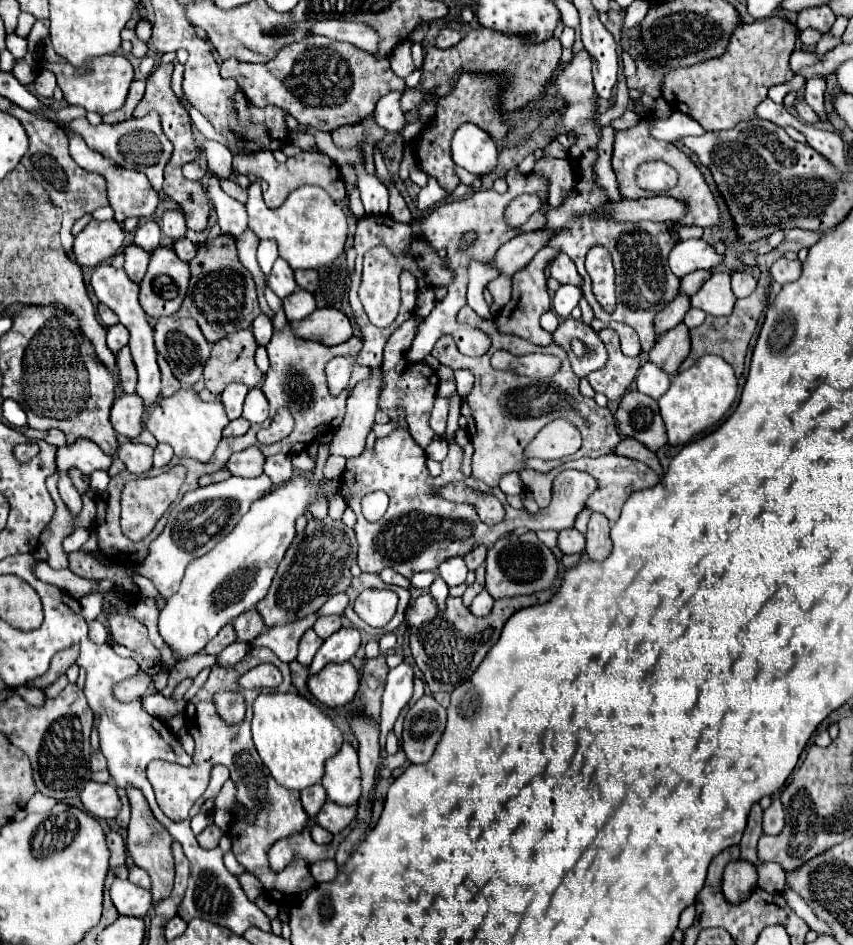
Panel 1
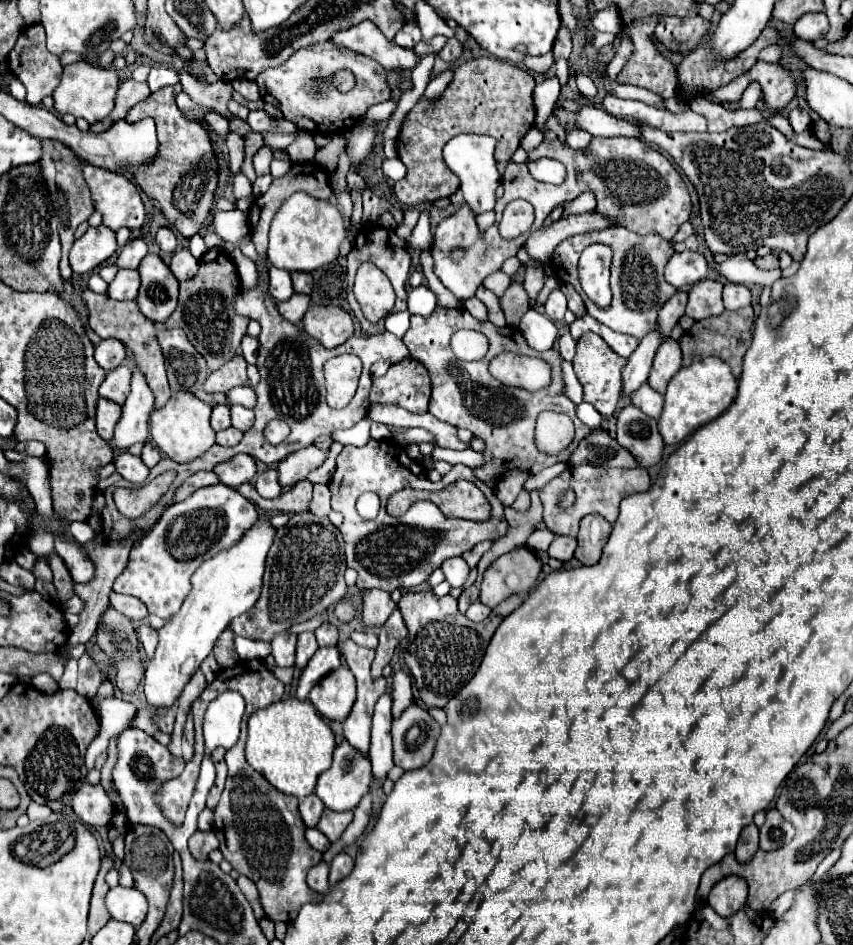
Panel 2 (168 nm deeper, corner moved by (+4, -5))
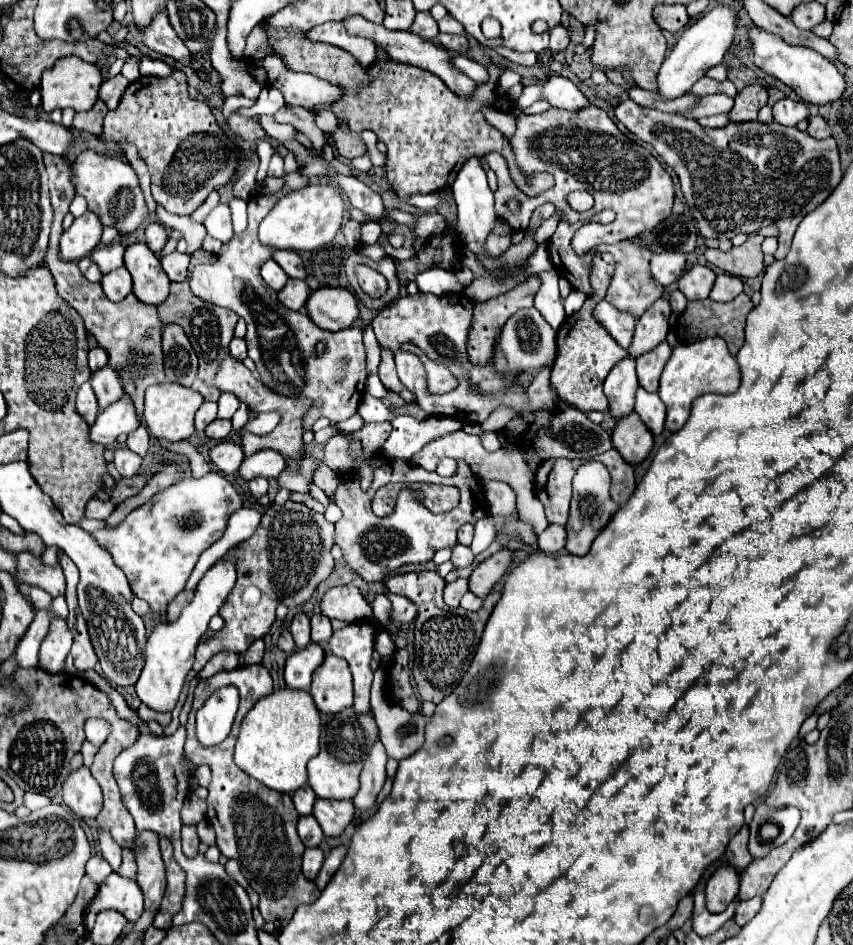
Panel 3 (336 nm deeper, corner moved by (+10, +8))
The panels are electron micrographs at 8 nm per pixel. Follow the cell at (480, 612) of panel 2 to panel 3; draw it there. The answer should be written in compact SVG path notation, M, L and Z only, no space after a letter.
M467 592L463 598L461 598L461 608L465 610L479 610L483 604L483 600L479 596L475 596L473 592Z

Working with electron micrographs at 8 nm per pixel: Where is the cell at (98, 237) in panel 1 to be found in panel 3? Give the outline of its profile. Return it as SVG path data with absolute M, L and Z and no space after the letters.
M85 212L83 216L75 218L71 228L67 228L59 240L59 250L63 260L77 262L79 258L89 256L93 248L99 244L101 232L103 226L95 214Z

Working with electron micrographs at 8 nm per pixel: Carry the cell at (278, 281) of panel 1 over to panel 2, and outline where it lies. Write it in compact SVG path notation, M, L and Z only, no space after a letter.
M269 267L269 291L277 301L287 301L295 291L291 285L291 275L285 269L277 269L277 267Z

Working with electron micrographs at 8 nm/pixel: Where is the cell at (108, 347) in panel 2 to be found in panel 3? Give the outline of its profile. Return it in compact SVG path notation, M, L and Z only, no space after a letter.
M97 346L97 348L89 350L89 370L91 370L91 372L101 370L105 364L107 364L107 354L105 354L103 348Z

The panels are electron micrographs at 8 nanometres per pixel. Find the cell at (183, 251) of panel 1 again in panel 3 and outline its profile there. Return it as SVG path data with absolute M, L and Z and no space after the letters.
M173 252L165 258L161 258L163 270L167 272L171 282L183 282L187 278L187 266L189 266L189 254Z

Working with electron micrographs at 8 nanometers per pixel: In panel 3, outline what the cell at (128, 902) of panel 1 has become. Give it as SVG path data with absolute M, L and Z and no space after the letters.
M113 872L99 888L91 908L87 908L87 928L93 926L93 916L105 908L113 908L121 912L129 922L137 922L143 914L143 892L139 884Z

